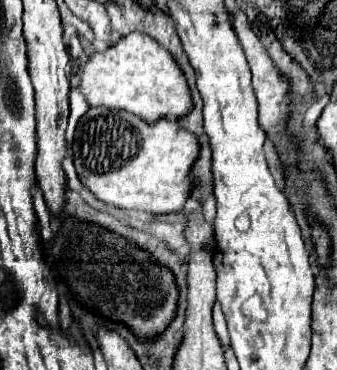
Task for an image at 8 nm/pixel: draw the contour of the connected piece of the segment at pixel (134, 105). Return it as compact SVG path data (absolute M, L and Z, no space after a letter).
M131 32L105 52L95 52L79 66L79 86L91 106L107 106L131 112L145 122L161 118L181 118L193 110L193 98L187 80L173 60L171 52L143 32Z

